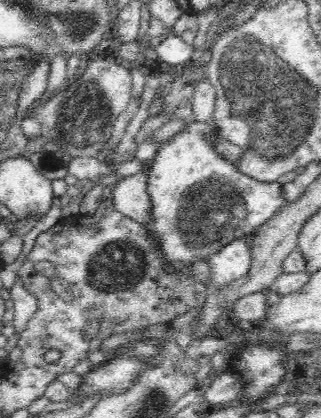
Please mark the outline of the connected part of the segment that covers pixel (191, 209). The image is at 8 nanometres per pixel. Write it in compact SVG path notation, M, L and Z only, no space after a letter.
M188 122L184 130L159 147L155 154L155 158L147 166L147 192L151 197L151 204L153 206L151 207L151 222L148 222L145 225L145 230L149 233L149 235L151 235L151 237L153 237L153 239L155 239L155 243L158 243L158 249L160 249L164 258L166 258L167 261L176 261L176 264L178 264L182 270L186 270L186 272L188 265L192 265L192 263L196 263L196 261L200 260L209 260L209 258L220 251L220 249L228 246L228 243L232 243L232 240L236 241L236 239L240 239L240 237L250 238L258 227L264 225L264 223L266 223L266 221L268 221L271 217L274 217L280 209L288 205L288 203L285 202L283 195L280 197L280 187L278 187L278 191L276 191L276 187L268 187L268 185L258 183L255 179L252 179L251 177L248 177L248 175L244 175L241 171L238 171L234 163L224 159L219 153L216 153L215 147L211 144L211 137L216 134L219 133L217 133L215 125L210 125L209 122Z

